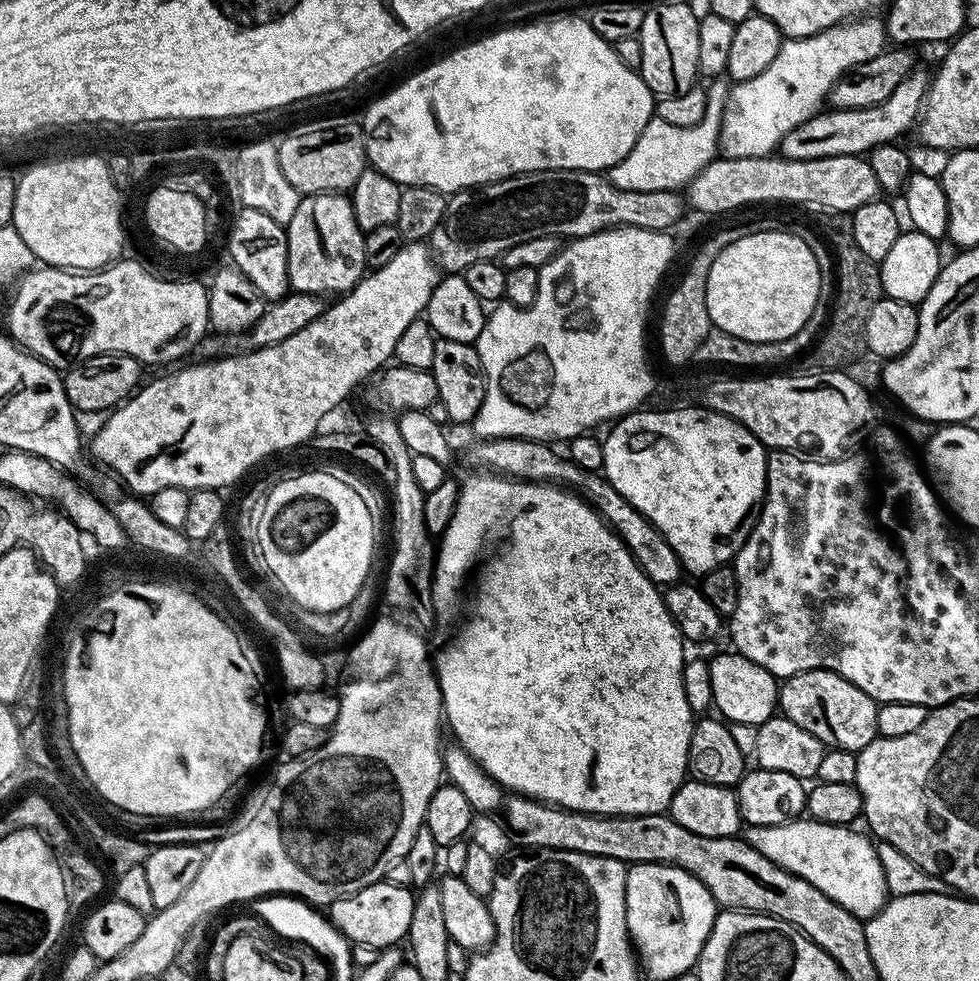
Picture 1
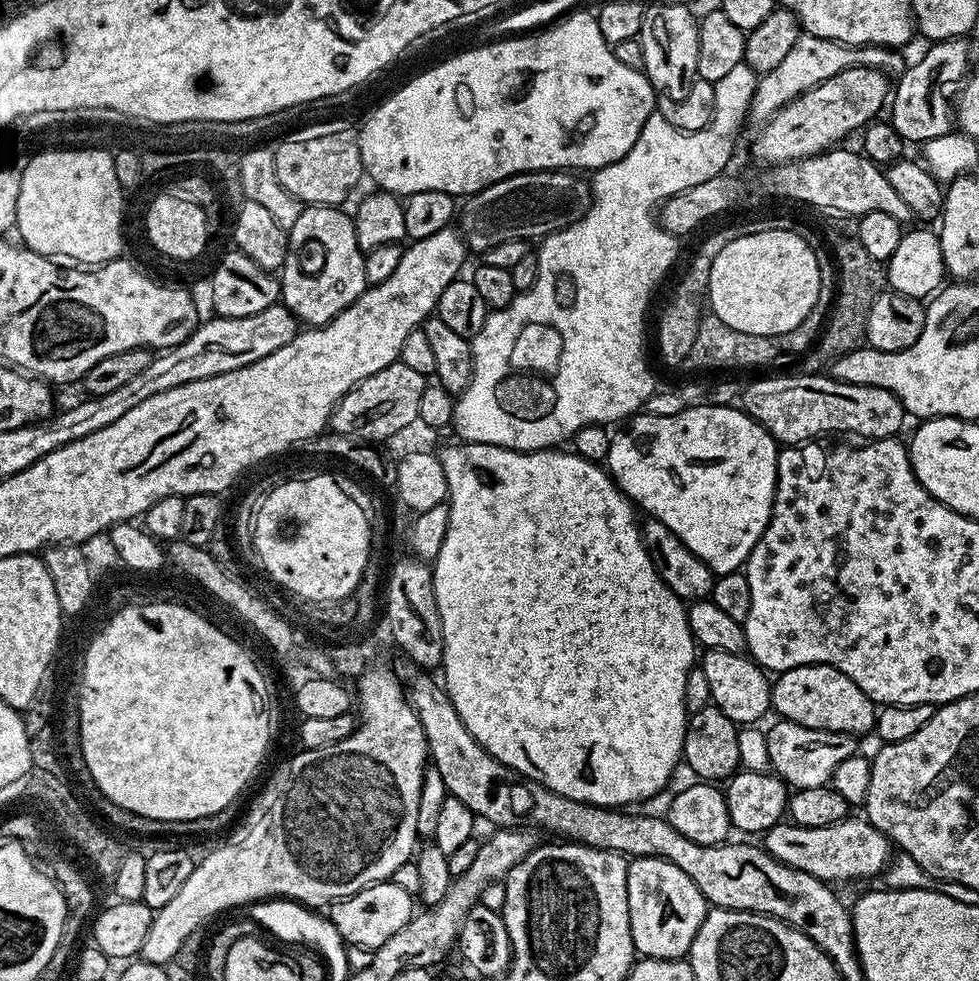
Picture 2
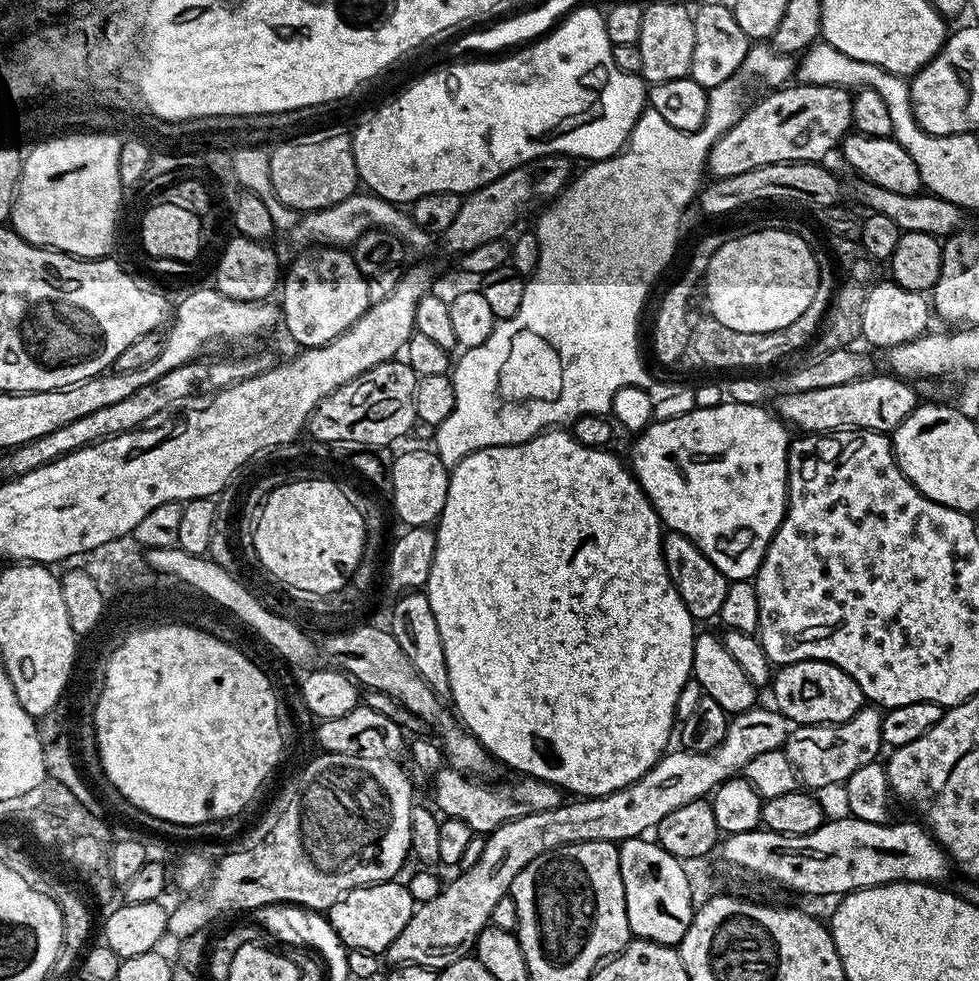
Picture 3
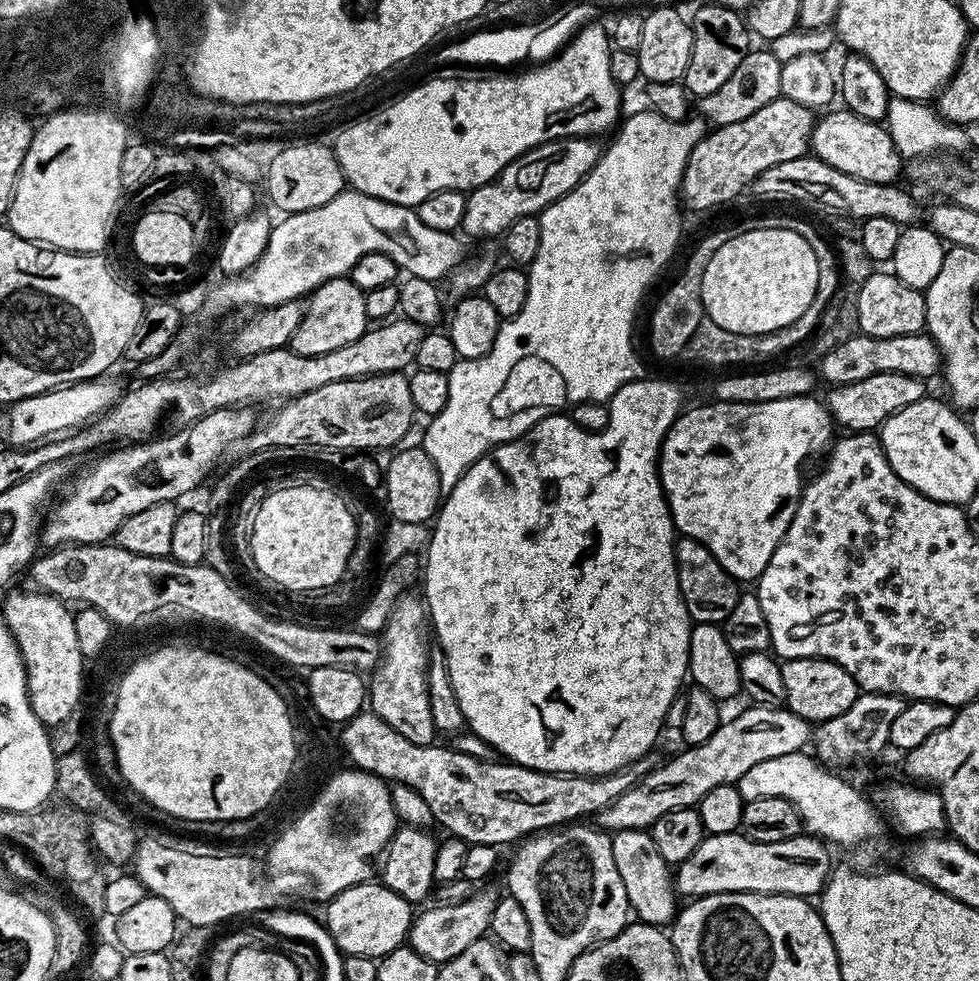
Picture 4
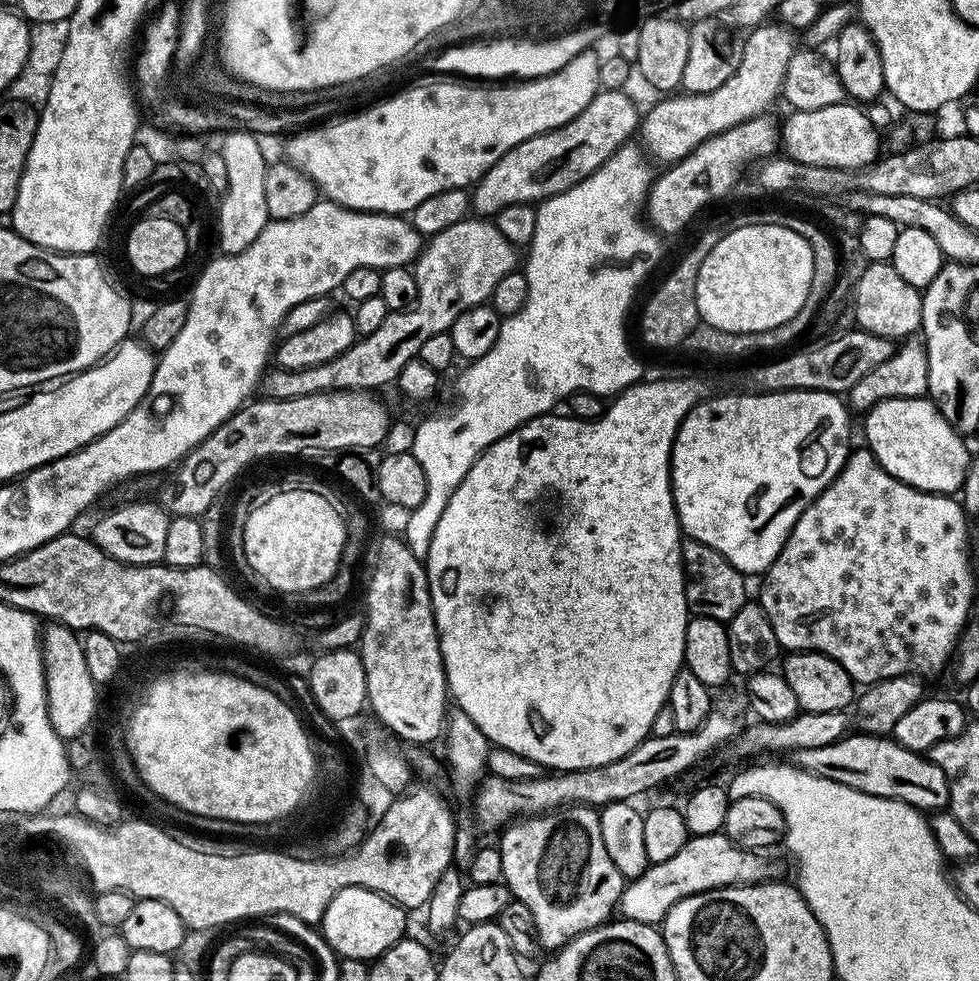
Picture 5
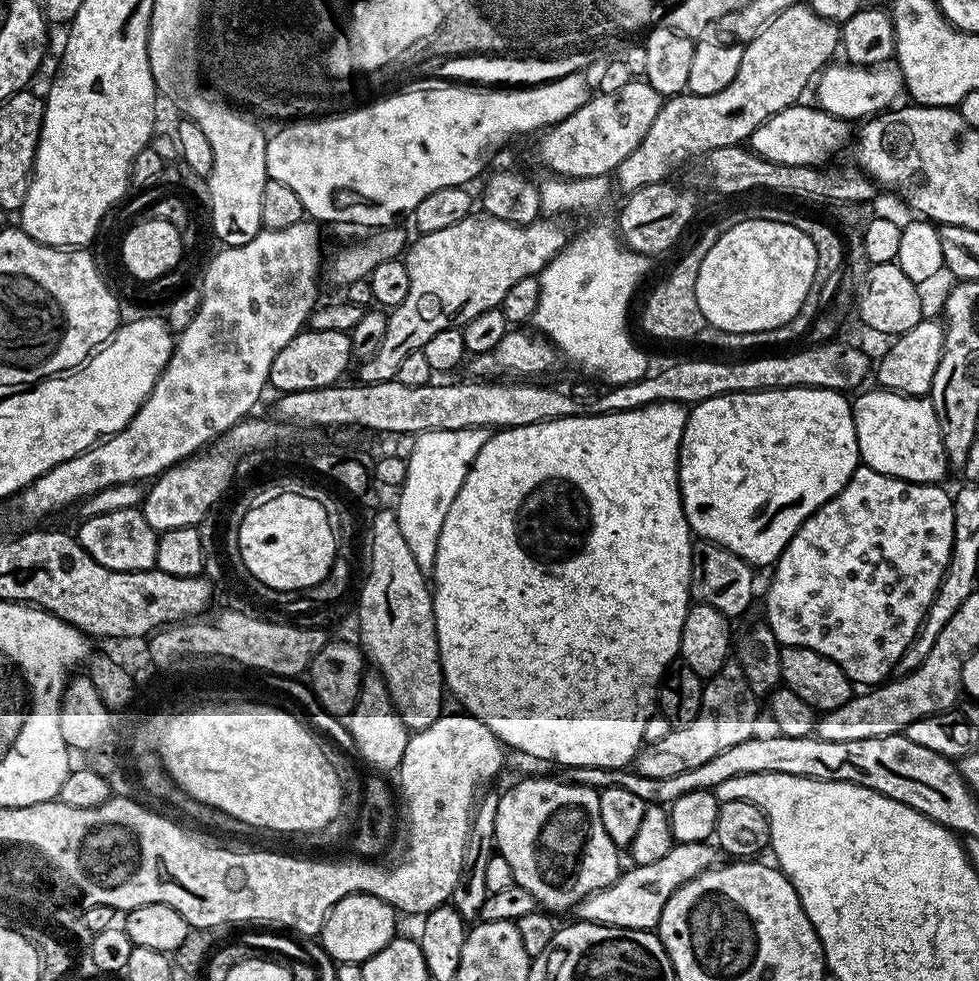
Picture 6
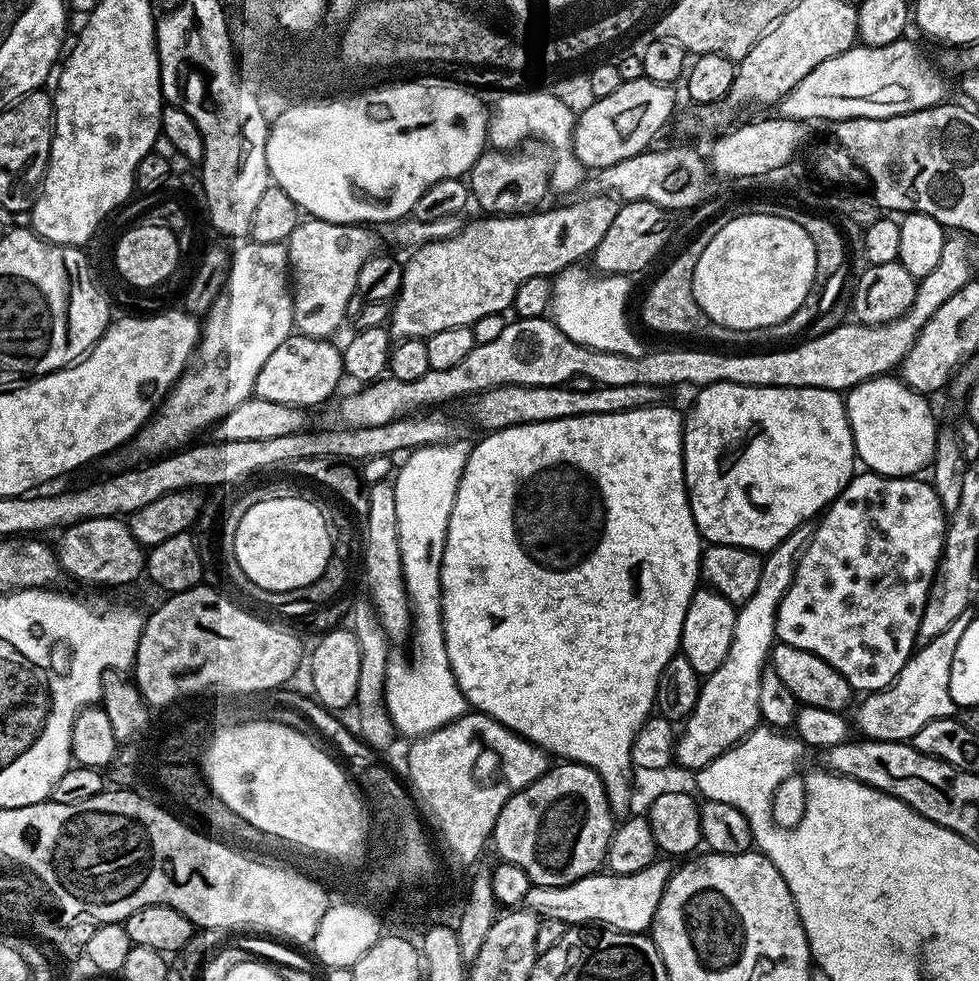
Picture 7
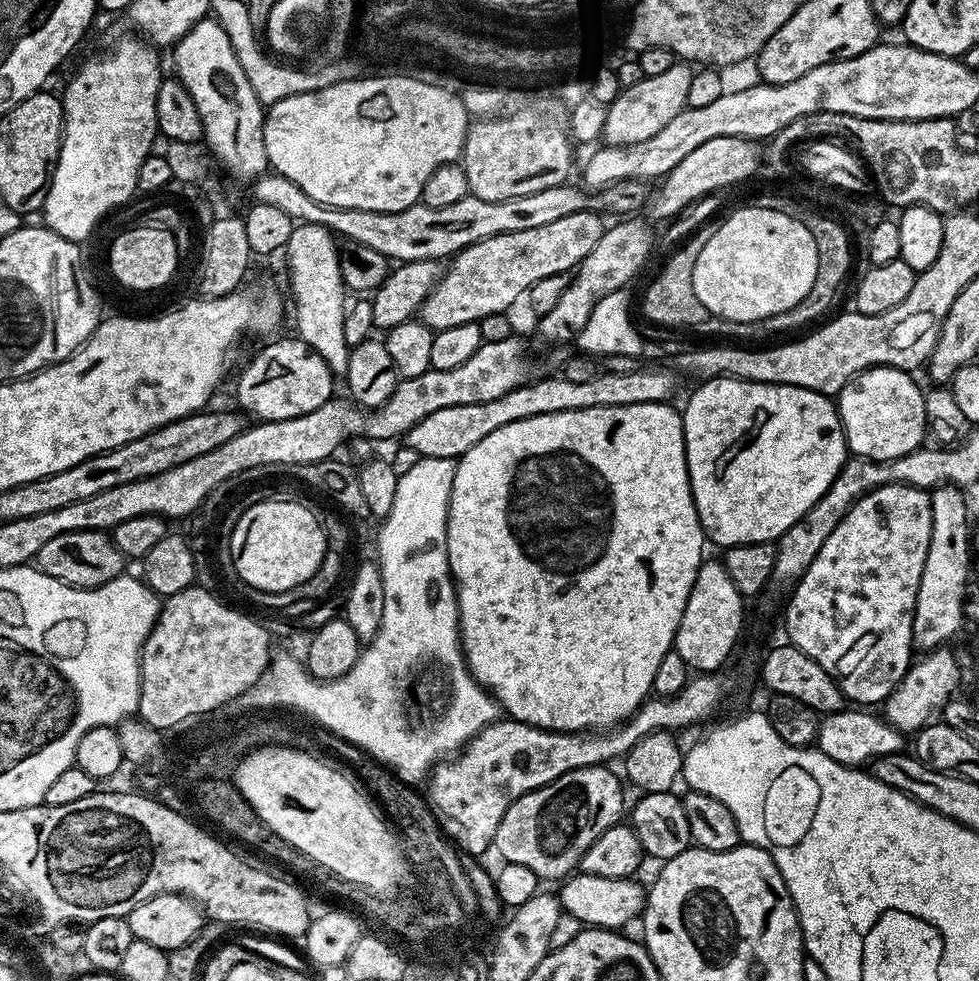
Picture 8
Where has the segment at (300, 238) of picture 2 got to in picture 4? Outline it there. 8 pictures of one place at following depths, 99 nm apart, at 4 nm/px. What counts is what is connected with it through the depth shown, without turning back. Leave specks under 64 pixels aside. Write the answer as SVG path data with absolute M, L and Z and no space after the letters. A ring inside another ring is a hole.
M349 278L327 280L325 284L318 286L307 297L304 317L298 322L298 330L294 330L290 346L298 354L313 356L314 354L330 354L330 350L339 350L341 346L350 346L350 342L358 342L358 338L362 338L362 334L370 327L364 293L365 291Z

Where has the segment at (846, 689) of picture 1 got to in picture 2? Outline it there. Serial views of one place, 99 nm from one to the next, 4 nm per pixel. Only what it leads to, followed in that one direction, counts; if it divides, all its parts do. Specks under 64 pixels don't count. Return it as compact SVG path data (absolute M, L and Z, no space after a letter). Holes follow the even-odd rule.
M807 664L779 673L772 684L776 716L816 731L851 733L856 738L876 726L877 705L846 674L829 664Z

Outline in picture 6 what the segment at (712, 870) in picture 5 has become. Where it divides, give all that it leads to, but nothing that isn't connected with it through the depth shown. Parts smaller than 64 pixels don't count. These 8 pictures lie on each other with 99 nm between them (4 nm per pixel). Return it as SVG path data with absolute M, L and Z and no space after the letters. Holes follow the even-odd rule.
M708 842L673 843L673 846L658 862L650 862L650 866L632 866L621 871L620 877L610 886L590 894L581 904L576 905L575 915L581 921L590 924L605 924L615 928L633 928L643 932L655 929L662 918L662 910L666 902L683 884L698 878L706 870L717 867L718 852Z

